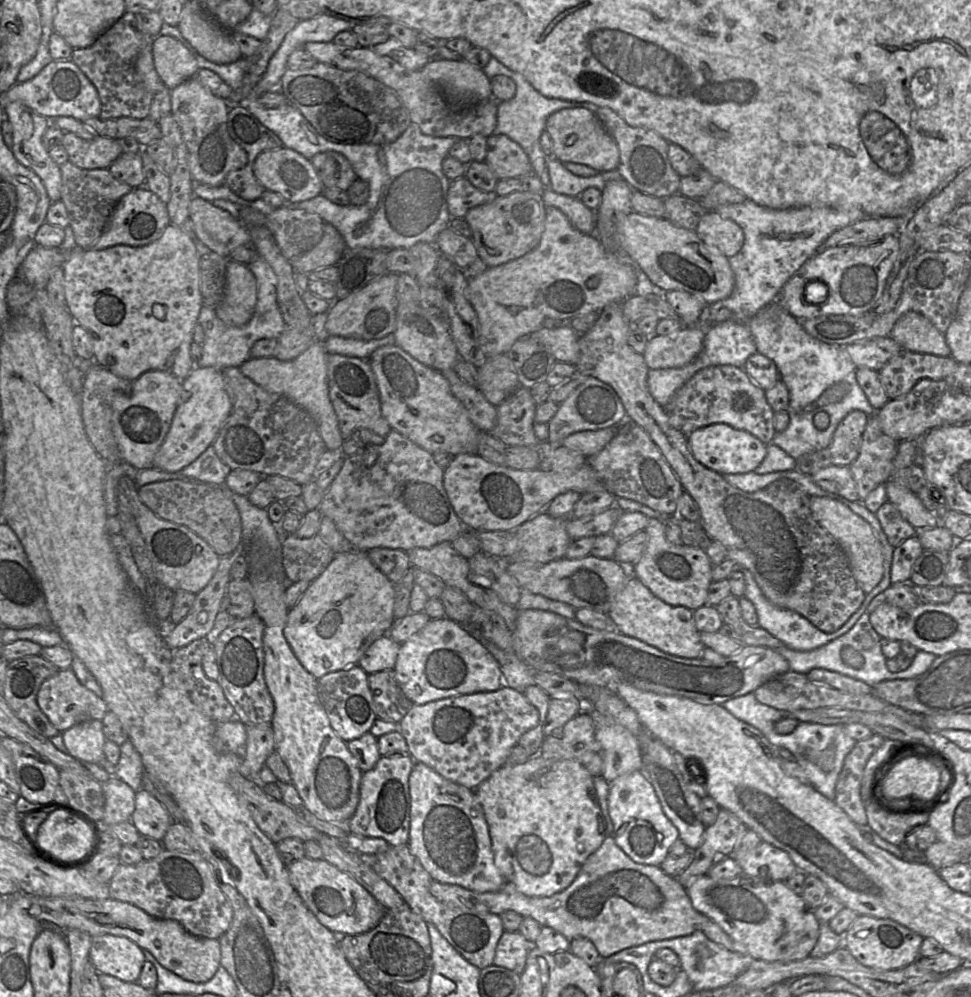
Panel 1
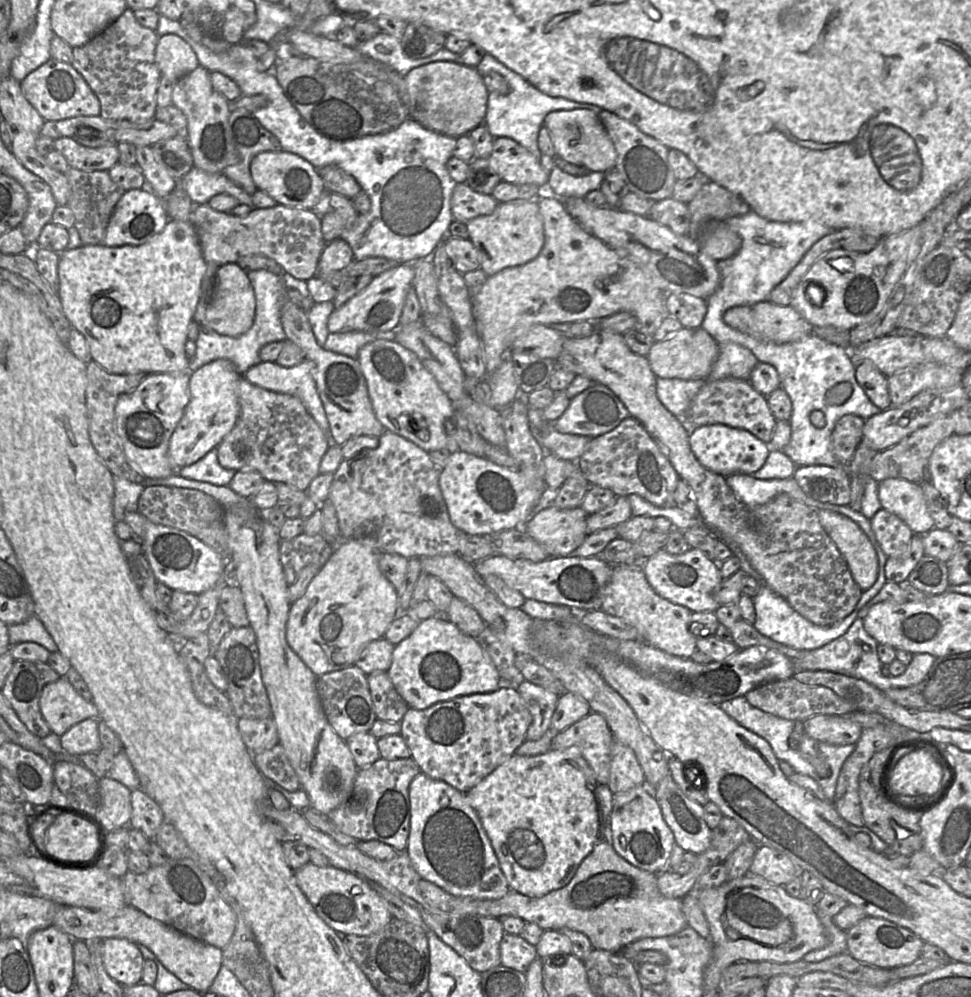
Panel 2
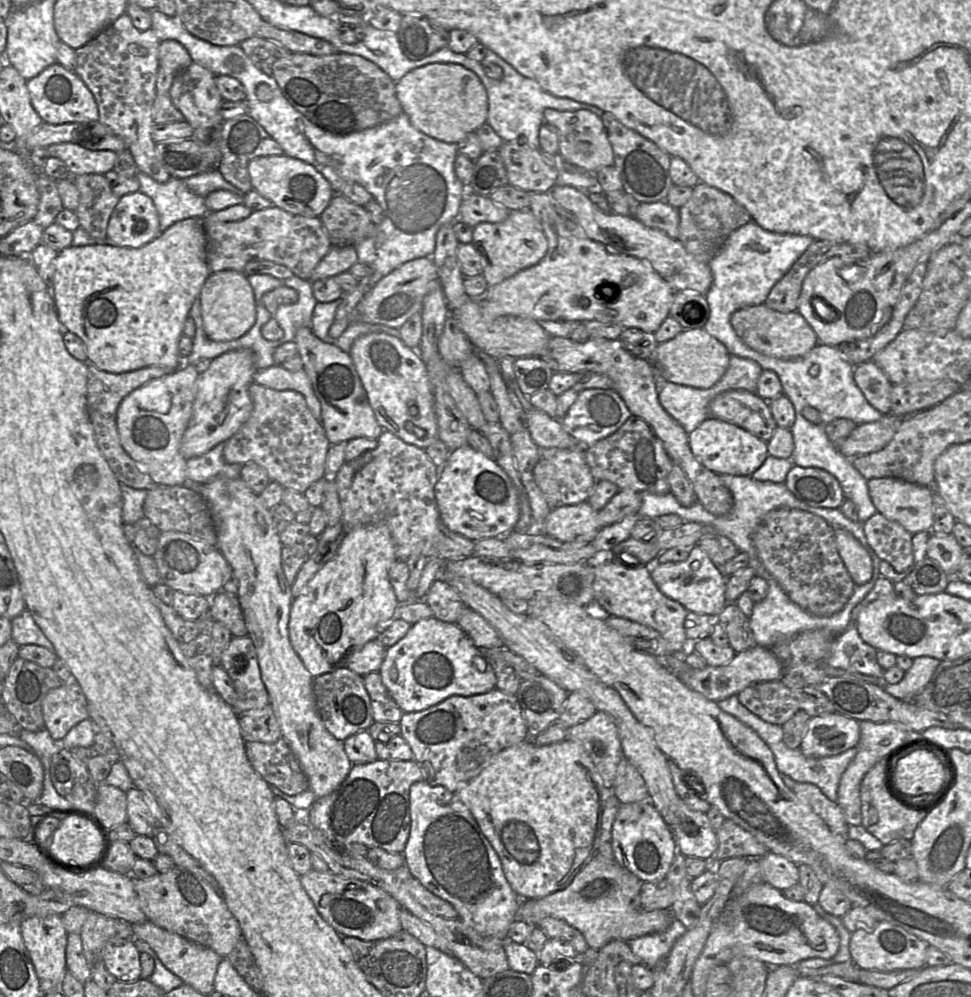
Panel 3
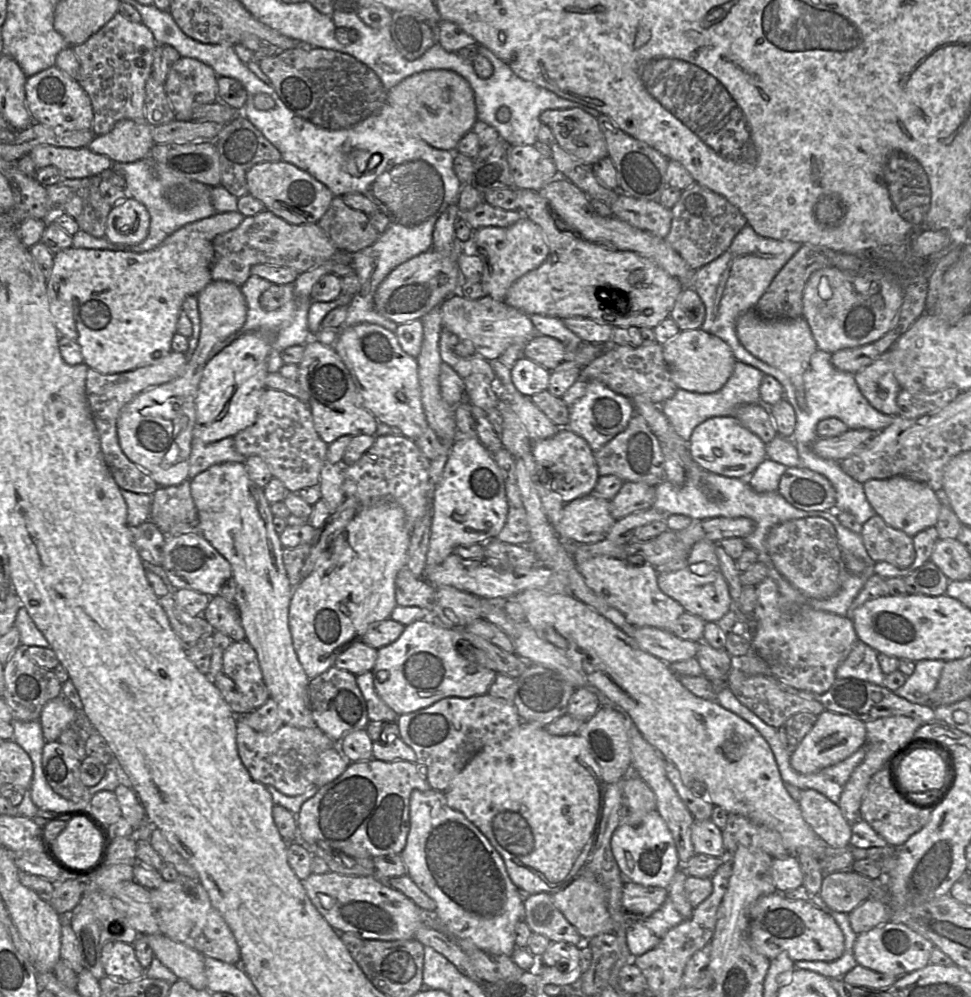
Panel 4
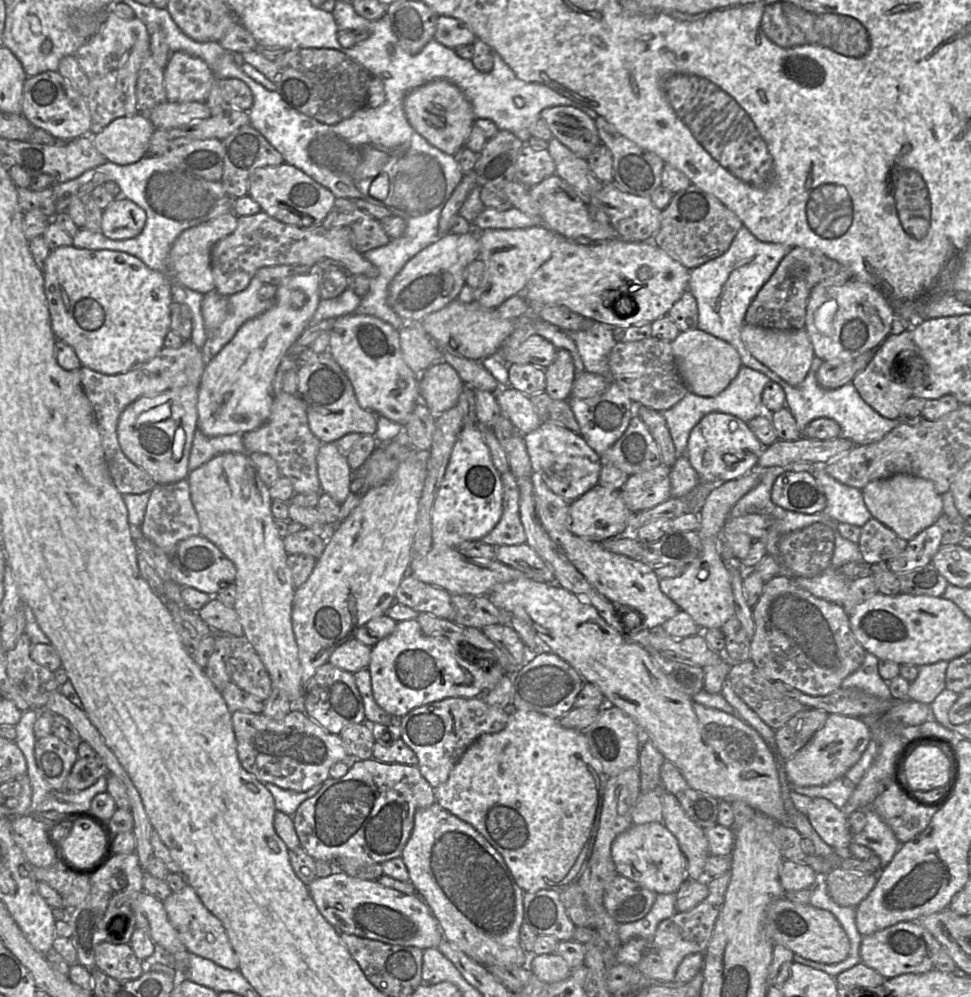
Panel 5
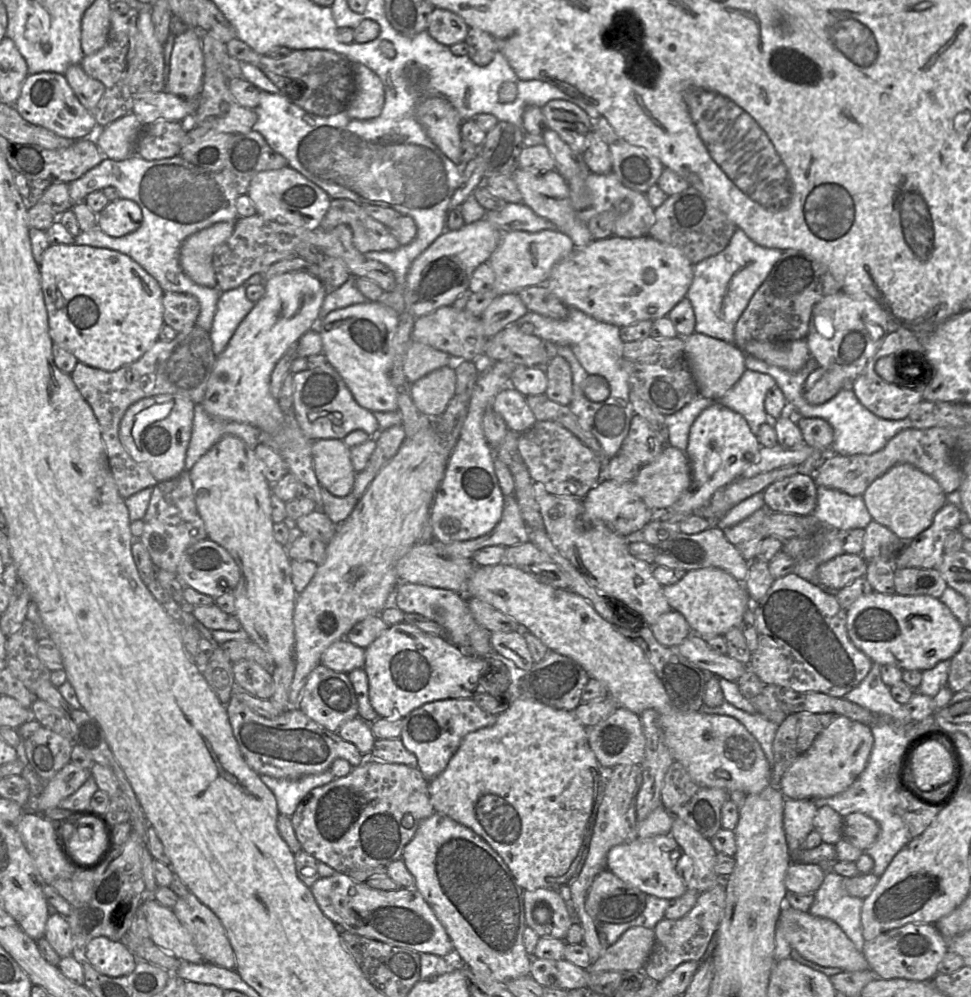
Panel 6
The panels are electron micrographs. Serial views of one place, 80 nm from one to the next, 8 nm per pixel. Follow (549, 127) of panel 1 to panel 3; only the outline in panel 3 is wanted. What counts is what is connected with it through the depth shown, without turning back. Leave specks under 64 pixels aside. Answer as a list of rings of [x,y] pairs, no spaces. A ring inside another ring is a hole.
[[[549,108],[544,110],[543,117],[544,122],[551,126],[558,135],[558,154],[564,162],[576,169],[591,173],[614,164],[612,146],[601,117],[584,109],[560,111]]]

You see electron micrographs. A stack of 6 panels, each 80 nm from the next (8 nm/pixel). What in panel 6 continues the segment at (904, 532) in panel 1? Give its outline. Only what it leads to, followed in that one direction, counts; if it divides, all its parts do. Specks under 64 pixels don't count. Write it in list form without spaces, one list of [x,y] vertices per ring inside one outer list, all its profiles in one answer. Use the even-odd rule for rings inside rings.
[[[871,520],[864,529],[862,557],[868,562],[873,559],[892,560],[905,547],[906,542],[887,527]]]

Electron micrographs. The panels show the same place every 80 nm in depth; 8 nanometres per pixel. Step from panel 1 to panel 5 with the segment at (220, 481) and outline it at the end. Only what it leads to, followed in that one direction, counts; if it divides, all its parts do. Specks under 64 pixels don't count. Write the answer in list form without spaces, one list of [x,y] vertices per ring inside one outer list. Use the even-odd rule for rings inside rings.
[[[197,429],[188,463],[189,473],[215,456],[228,452],[247,453],[243,444],[243,434],[207,436]]]

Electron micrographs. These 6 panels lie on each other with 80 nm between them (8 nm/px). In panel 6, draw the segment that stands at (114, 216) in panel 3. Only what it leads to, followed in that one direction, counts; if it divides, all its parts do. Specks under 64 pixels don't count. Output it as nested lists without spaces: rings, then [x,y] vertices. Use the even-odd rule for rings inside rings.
[[[120,197],[109,202],[98,213],[97,225],[108,236],[123,237],[139,229],[142,220],[140,206],[132,200]]]

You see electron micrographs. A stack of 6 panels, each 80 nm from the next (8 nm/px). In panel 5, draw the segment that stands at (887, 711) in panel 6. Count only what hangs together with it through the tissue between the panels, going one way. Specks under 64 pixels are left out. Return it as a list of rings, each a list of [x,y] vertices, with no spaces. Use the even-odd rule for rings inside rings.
[[[866,652],[861,666],[843,680],[841,687],[855,687],[883,699],[893,699],[888,682],[879,674],[878,663],[875,655]]]

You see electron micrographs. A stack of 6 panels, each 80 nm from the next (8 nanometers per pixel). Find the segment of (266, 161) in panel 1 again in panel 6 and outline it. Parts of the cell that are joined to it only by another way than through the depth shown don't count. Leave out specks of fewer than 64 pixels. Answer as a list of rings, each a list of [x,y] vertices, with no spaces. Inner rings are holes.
[[[289,166],[257,173],[250,182],[247,194],[256,214],[264,219],[306,230],[320,227],[332,200],[324,190]]]

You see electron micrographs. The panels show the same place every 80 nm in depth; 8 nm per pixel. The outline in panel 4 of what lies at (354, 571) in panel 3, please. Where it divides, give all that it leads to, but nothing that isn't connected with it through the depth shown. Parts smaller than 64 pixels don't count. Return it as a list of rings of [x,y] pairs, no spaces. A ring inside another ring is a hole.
[[[380,501],[360,507],[333,541],[329,556],[294,588],[289,606],[289,629],[298,660],[310,680],[333,667],[337,656],[355,640],[361,640],[373,622],[390,618],[397,605],[396,576],[407,566],[410,535],[405,512],[397,503]]]

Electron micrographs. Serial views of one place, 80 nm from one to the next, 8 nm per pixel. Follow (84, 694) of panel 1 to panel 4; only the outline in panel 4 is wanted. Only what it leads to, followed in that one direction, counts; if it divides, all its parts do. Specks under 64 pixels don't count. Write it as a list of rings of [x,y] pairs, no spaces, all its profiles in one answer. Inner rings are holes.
[[[63,696],[48,701],[39,718],[46,742],[57,741],[61,733],[75,725],[77,710]]]

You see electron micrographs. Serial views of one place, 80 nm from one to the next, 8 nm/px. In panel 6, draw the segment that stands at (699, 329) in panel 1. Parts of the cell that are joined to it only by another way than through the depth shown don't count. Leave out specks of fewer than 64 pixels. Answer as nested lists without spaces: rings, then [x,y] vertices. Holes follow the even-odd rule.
[[[693,332],[691,335],[682,338],[684,340],[685,355],[696,381],[699,395],[719,400],[743,375],[746,369],[745,352],[735,344],[697,332]]]

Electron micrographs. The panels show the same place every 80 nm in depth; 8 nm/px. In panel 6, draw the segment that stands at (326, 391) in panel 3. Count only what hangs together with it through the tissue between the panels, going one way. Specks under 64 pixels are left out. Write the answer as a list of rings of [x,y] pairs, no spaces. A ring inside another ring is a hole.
[[[329,364],[293,375],[293,414],[311,440],[343,440],[349,433],[362,430],[370,437],[379,434],[379,425],[372,412],[360,407],[339,373]]]

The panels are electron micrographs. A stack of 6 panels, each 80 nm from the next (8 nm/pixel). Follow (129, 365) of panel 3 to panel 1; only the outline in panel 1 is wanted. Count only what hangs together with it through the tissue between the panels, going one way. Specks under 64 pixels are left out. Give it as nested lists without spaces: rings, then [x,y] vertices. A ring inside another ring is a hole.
[[[169,224],[157,240],[147,245],[116,245],[102,250],[76,248],[70,252],[62,270],[66,306],[76,324],[91,334],[94,361],[131,381],[151,370],[166,371],[181,380],[190,374],[195,367],[191,344],[203,300],[198,251],[188,234]]]

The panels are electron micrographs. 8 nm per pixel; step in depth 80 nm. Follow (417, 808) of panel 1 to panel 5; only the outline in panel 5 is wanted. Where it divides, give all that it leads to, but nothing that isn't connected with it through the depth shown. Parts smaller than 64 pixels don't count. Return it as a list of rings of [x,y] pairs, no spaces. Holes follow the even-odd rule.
[[[437,802],[428,808],[418,809],[401,858],[416,894],[430,908],[446,940],[485,967],[515,965],[524,968],[526,955],[520,940],[520,928],[524,923],[524,891],[516,884],[499,852],[472,825],[451,814]]]

